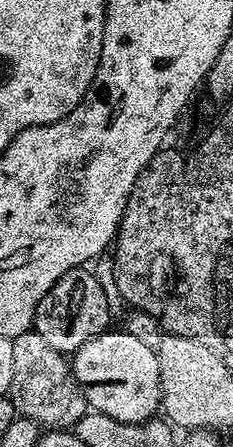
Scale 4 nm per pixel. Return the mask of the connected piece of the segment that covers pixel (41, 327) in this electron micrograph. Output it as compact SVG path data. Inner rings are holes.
M81 266L65 273L65 277L58 279L53 289L49 289L45 297L41 297L37 305L33 330L45 337L47 344L54 349L62 353L73 353L81 345L85 345L85 341L108 330L112 326L111 320L113 314L108 302L105 301L100 282L91 269Z

